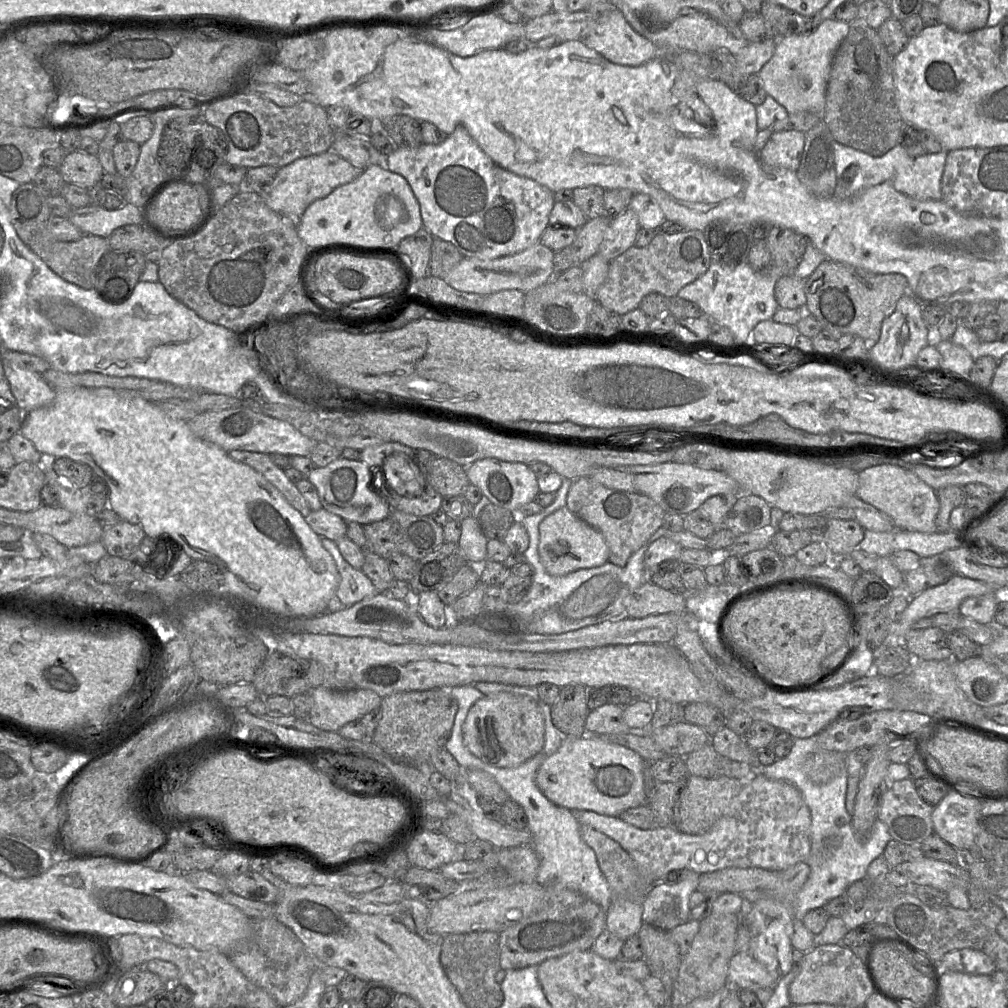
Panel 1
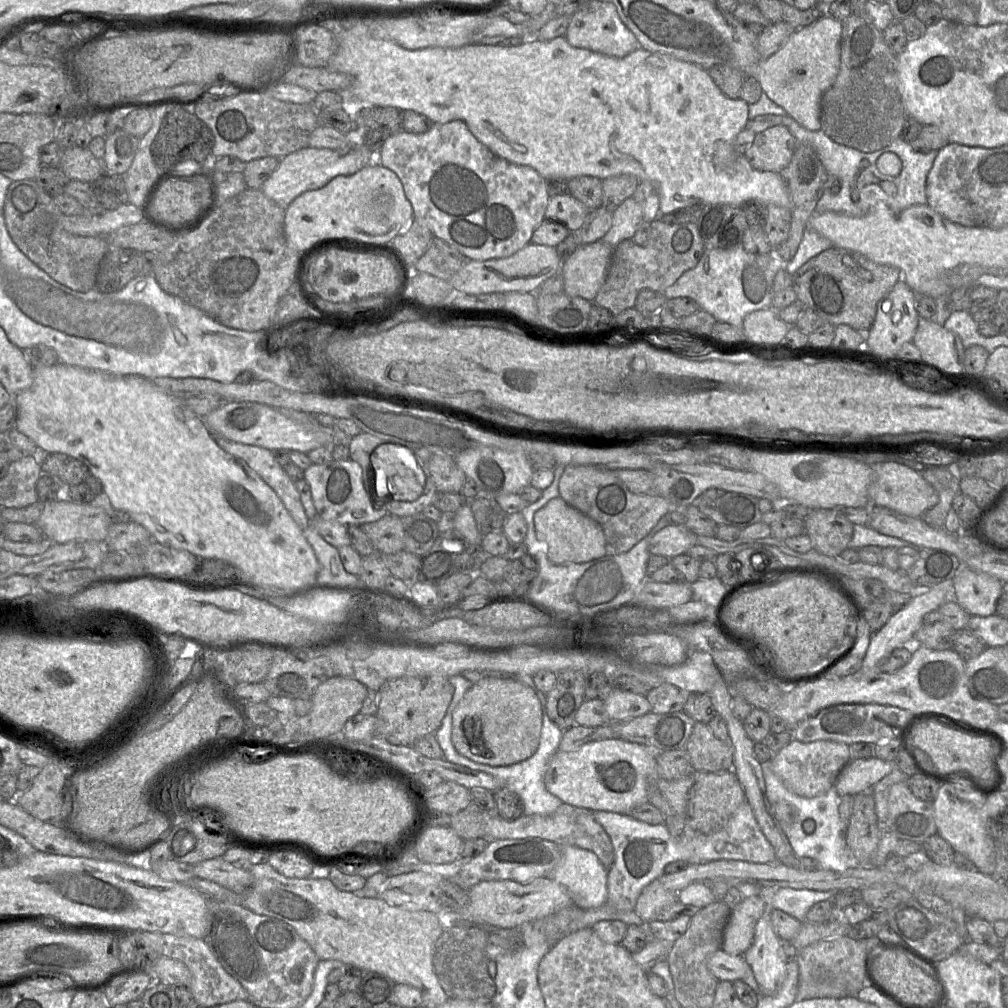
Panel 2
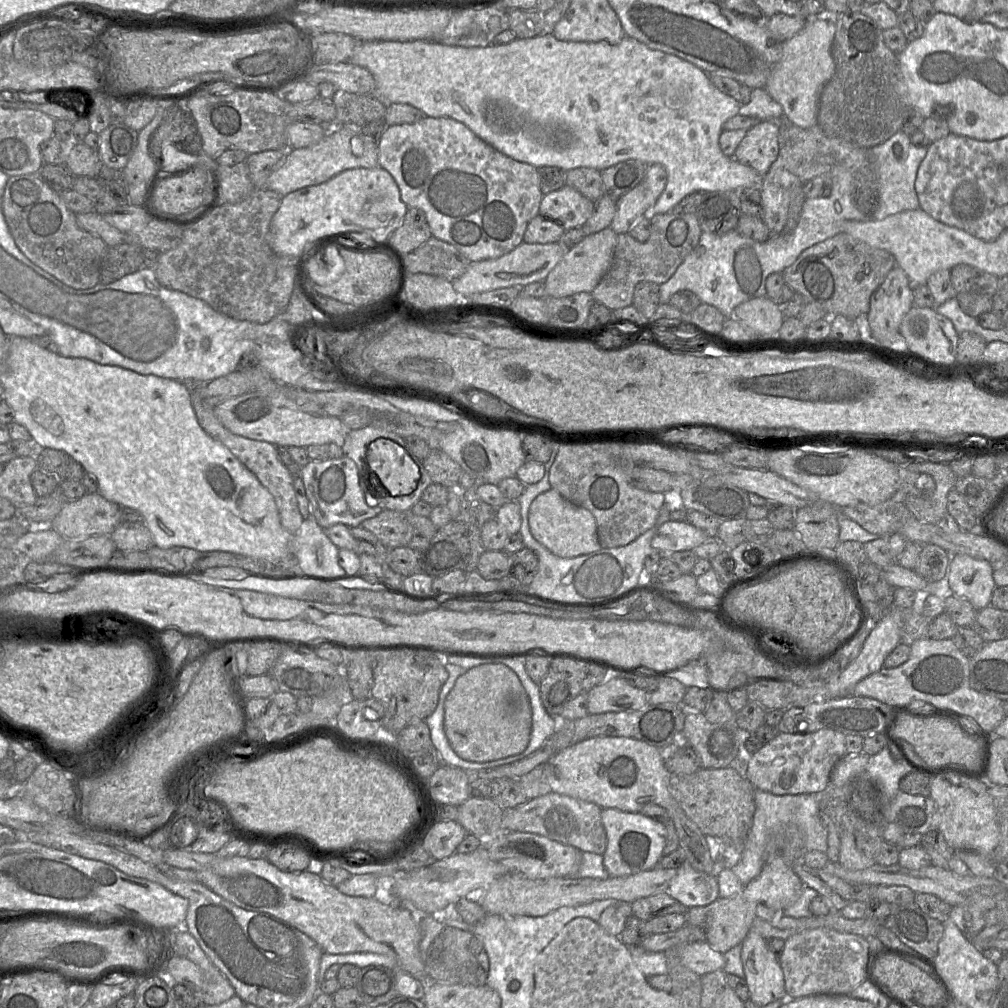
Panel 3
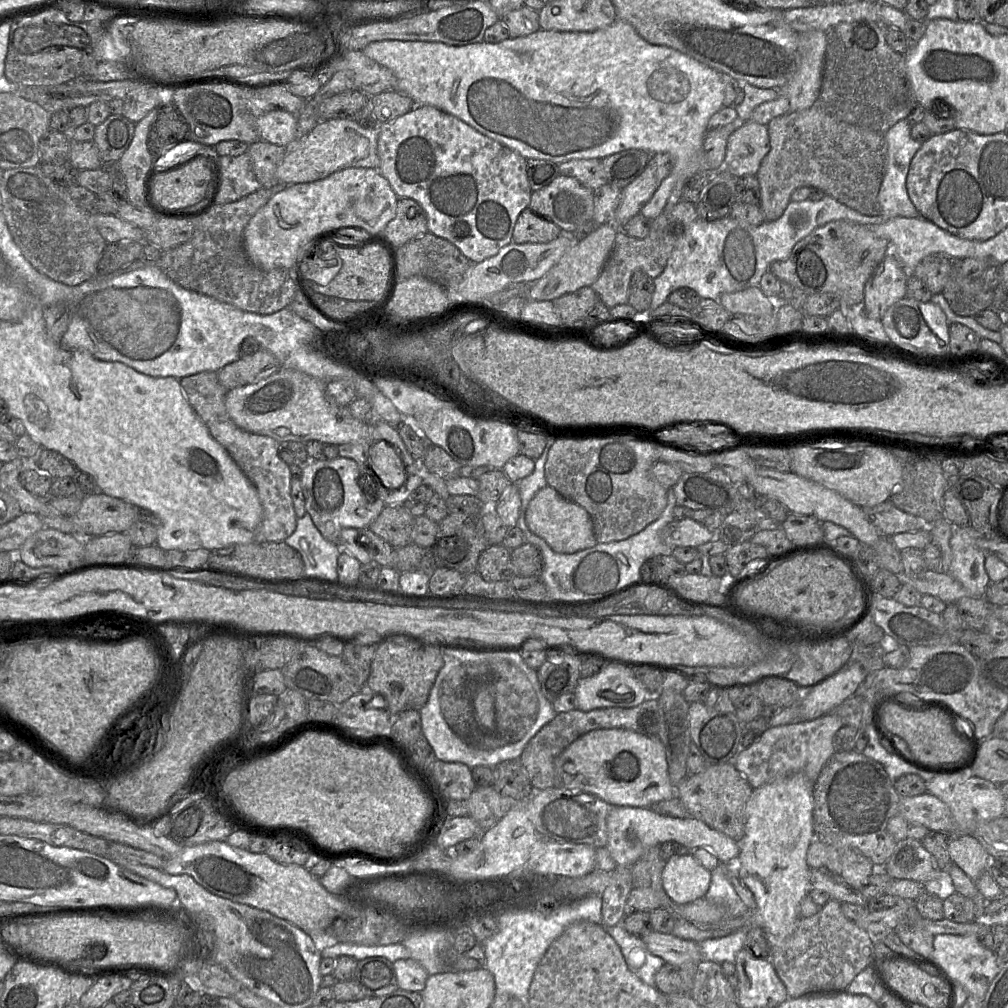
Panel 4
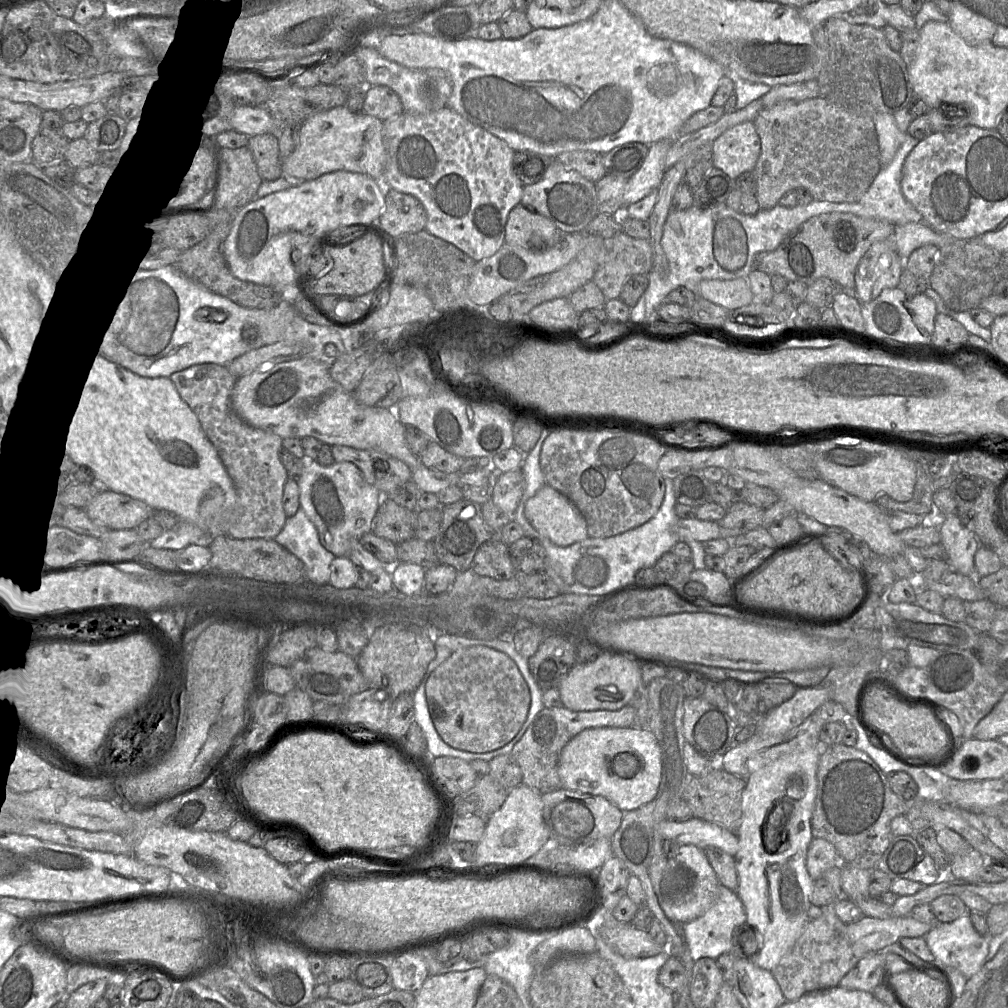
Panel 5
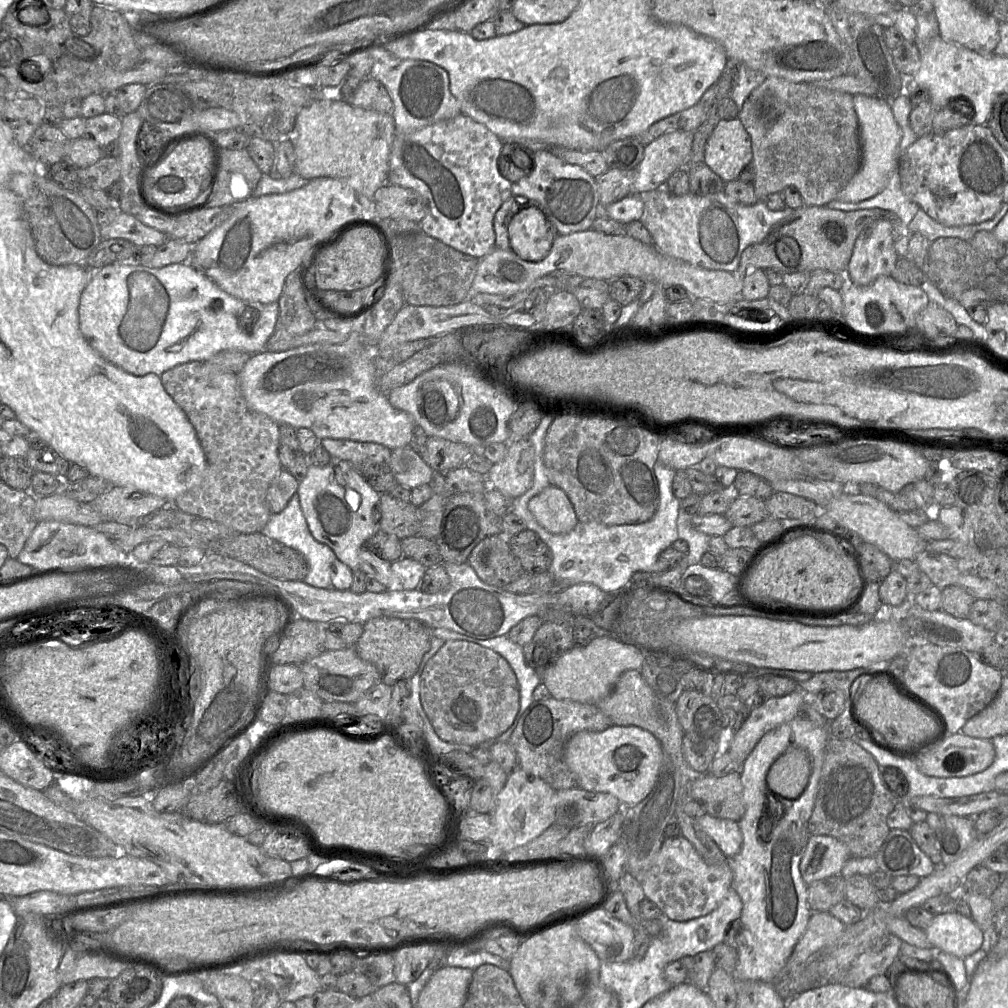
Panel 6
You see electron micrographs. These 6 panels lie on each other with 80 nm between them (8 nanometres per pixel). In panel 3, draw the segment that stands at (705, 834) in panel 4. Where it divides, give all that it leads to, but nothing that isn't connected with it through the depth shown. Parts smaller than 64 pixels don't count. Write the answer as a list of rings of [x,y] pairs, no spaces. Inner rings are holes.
[[[602,809],[601,820],[606,831],[607,848],[603,855],[609,877],[622,877],[650,871],[659,865],[667,842],[666,826],[639,812]]]

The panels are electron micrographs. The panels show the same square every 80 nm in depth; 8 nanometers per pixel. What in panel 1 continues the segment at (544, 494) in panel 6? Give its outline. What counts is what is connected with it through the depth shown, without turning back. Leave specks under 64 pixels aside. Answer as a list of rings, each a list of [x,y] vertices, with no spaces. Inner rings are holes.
[[[566,506],[547,515],[539,525],[538,552],[545,570],[553,576],[595,568],[609,561],[610,550],[603,535]]]

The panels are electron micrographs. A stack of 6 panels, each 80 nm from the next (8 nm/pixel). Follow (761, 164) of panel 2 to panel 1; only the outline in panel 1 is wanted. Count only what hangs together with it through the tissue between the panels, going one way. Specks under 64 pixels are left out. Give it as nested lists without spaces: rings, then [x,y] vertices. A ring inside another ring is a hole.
[[[797,130],[774,132],[758,152],[758,157],[767,166],[796,170],[805,138],[805,133]]]

